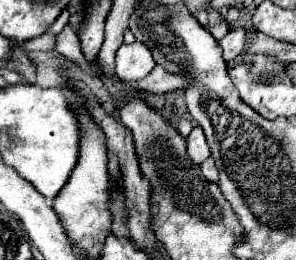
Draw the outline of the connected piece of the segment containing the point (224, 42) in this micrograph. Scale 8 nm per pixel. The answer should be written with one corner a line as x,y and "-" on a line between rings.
234,28
230,30
222,40
218,40
222,52
224,52
224,58
236,58
242,48
244,48
244,38
246,38
246,32
254,32
254,30
244,30
244,28

